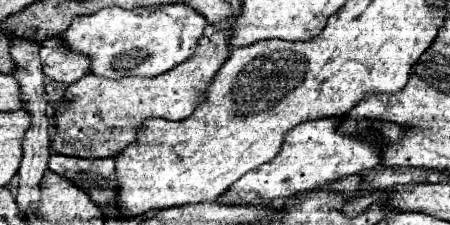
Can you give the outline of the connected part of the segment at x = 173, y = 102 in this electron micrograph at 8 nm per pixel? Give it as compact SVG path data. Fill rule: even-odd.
M208 23L198 40L196 52L184 64L172 68L172 72L164 72L152 80L138 76L126 76L120 80L98 78L92 74L82 76L82 80L66 88L64 102L56 108L56 132L50 138L50 148L58 154L76 158L112 158L116 152L132 144L144 120L152 116L176 122L184 120L194 112L194 106L202 102L202 94L230 56L230 50L228 32L217 30Z

